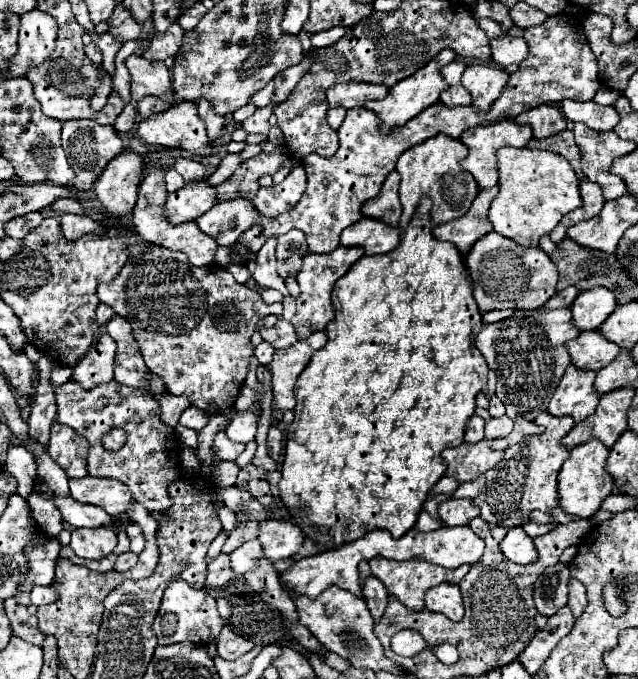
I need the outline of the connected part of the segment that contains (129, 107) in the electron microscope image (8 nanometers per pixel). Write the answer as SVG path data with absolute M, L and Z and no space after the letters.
M126 104L124 112L118 114L118 118L114 122L114 128L118 132L130 132L134 128L134 124L136 124L136 108L134 108L134 104Z

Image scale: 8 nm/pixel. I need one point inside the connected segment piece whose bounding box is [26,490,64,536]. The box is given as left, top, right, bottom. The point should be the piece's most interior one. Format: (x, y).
(45, 513)

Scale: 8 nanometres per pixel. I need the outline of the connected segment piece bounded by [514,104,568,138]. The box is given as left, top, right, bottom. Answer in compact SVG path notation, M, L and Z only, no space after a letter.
M550 104L536 106L534 110L522 112L514 120L522 122L522 124L530 124L534 138L548 138L548 136L552 136L552 134L556 134L568 126L562 112Z

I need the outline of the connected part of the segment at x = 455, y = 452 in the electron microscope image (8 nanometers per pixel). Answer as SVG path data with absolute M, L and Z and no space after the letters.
M484 438L478 444L464 442L458 448L448 448L442 452L442 458L448 464L446 476L464 484L494 468L502 460L502 450L492 450L491 441Z

